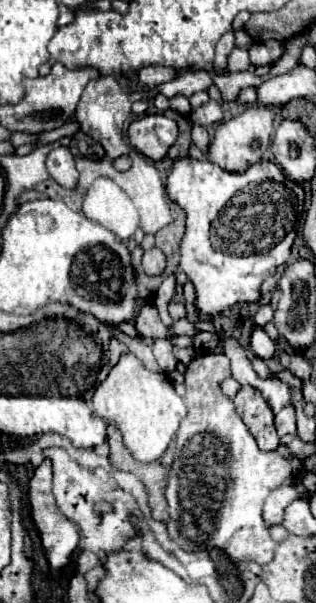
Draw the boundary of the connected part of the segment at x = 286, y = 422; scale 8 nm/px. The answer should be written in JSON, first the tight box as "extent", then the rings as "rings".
{"extent":[275,406,295,436],"rings":[[[285,406],[279,414],[275,414],[275,428],[279,436],[295,434],[295,408]]]}

